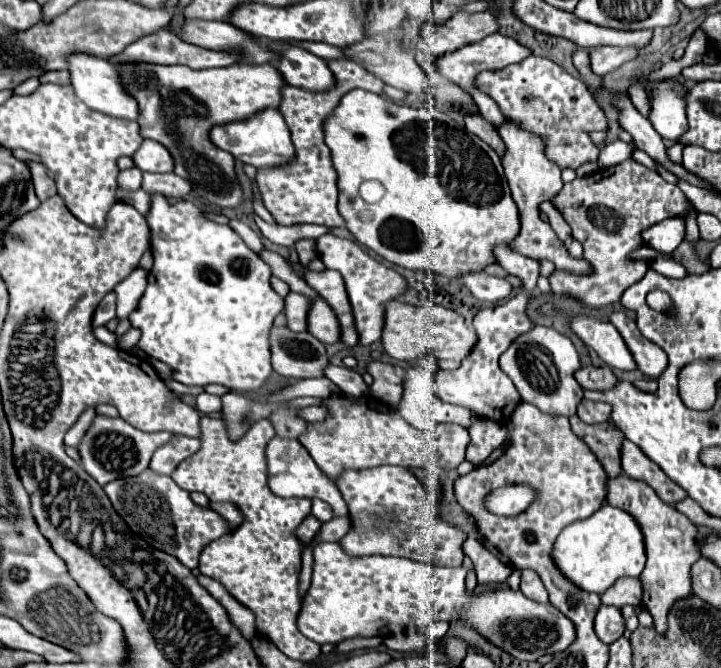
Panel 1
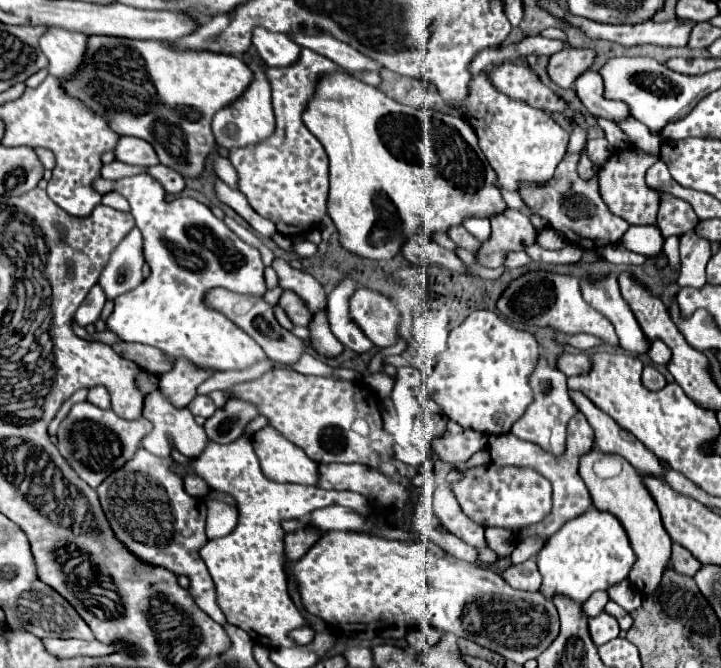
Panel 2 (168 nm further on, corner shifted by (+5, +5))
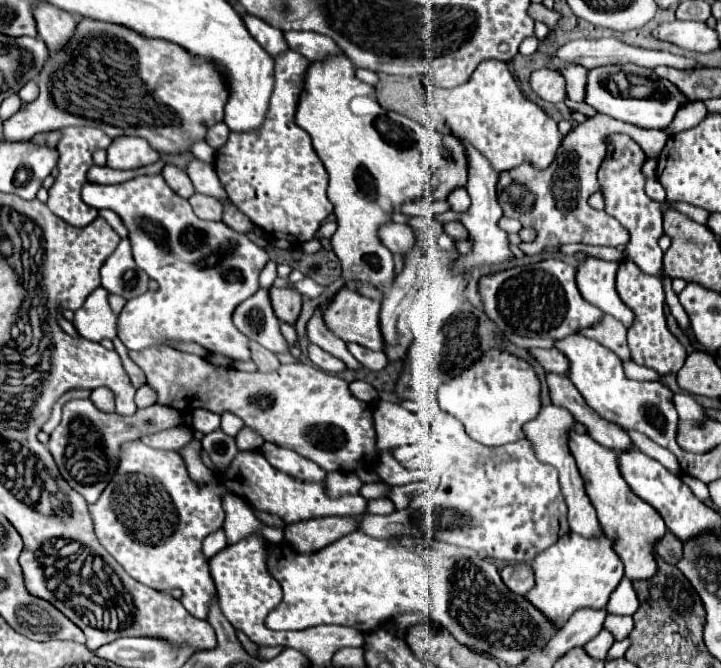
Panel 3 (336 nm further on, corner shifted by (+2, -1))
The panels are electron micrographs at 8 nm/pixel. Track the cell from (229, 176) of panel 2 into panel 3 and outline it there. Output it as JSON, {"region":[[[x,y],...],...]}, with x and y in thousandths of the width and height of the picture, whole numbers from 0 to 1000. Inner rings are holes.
{"region":[[[272,213],[266,219],[266,231],[275,237],[275,240],[286,240],[288,246],[297,246],[297,222],[291,222],[286,213]]]}

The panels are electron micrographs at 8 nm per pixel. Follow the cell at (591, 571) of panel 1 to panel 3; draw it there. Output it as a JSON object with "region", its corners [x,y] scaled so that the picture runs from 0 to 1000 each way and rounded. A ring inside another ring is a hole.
{"region":[[[791,796],[766,814],[766,820],[749,826],[738,841],[738,850],[743,877],[730,889],[730,895],[777,937],[782,937],[802,910],[838,910],[846,886],[865,862],[865,844],[852,826],[852,808],[840,799],[810,805]]]}

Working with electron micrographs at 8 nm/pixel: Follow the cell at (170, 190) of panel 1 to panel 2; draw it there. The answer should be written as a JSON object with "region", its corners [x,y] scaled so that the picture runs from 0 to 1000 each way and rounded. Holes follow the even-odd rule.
{"region":[[[218,246],[218,249],[209,249],[207,251],[207,260],[223,272],[223,278],[232,284],[232,287],[251,287],[257,281],[257,269],[251,260],[245,260],[240,251],[234,249],[226,249],[226,246]]]}

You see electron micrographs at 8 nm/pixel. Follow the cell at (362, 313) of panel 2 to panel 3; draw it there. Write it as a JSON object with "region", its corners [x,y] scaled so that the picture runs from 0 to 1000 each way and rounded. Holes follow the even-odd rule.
{"region":[[[469,434],[449,458],[455,491],[477,512],[494,512],[513,524],[530,524],[527,452],[488,434]]]}

